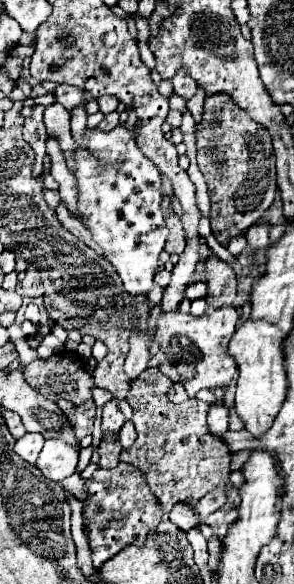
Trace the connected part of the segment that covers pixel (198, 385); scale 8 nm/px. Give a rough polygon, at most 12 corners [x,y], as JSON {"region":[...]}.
{"region":[[234,307],[160,315],[154,339],[188,397],[230,385]]}

